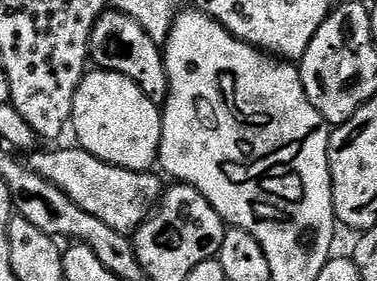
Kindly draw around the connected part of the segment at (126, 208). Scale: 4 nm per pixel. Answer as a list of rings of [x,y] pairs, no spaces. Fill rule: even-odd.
[[[78,145],[70,146],[63,147],[60,151],[36,150],[30,156],[32,159],[29,159],[29,165],[37,174],[45,177],[45,181],[57,185],[57,189],[61,189],[77,205],[81,205],[85,213],[93,213],[93,217],[105,221],[105,225],[110,225],[112,229],[134,233],[159,206],[165,190],[164,184],[159,184],[158,177],[151,171],[115,167],[112,163],[93,157],[93,153],[84,151]]]

